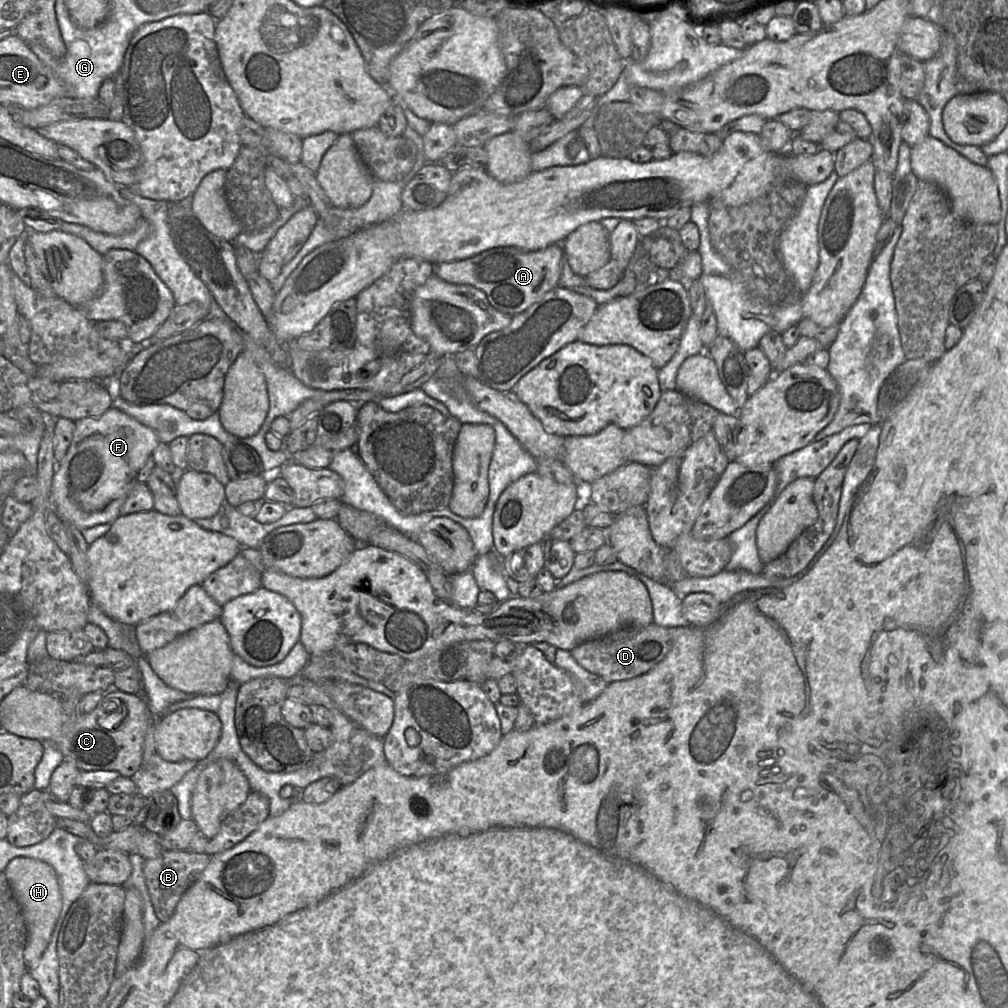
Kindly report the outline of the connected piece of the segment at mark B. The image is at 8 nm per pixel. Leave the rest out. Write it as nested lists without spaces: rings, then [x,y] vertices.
[[[165,851],[155,859],[145,859],[143,872],[152,905],[158,919],[167,922],[189,887],[198,879],[210,862],[211,856],[205,853],[188,851]]]

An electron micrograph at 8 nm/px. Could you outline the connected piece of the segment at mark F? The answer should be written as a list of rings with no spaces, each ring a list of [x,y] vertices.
[[[110,407],[99,417],[86,417],[74,422],[73,439],[64,460],[58,463],[55,470],[51,495],[53,507],[62,521],[83,530],[99,524],[113,523],[120,516],[121,506],[138,482],[138,472],[160,441],[153,429],[117,408]]]

